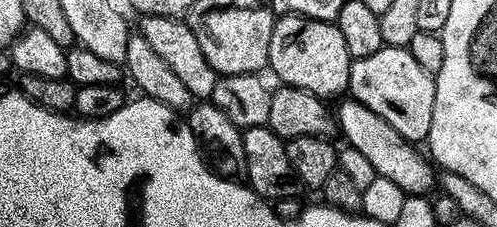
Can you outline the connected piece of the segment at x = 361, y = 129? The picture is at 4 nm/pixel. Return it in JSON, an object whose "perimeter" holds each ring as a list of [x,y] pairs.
{"perimeter":[[[351,96],[345,97],[344,100],[345,102],[340,107],[335,107],[334,110],[335,123],[339,133],[344,133],[343,141],[349,146],[358,148],[358,152],[362,152],[365,163],[375,170],[377,175],[398,184],[406,195],[427,195],[429,193],[427,190],[434,186],[433,163],[427,157],[424,159],[416,151],[419,149],[413,143],[406,141],[394,128],[390,128],[390,124],[386,124],[386,120],[382,120],[382,116],[378,116],[378,112],[370,112],[370,108],[366,108],[366,104],[357,102]]]}

